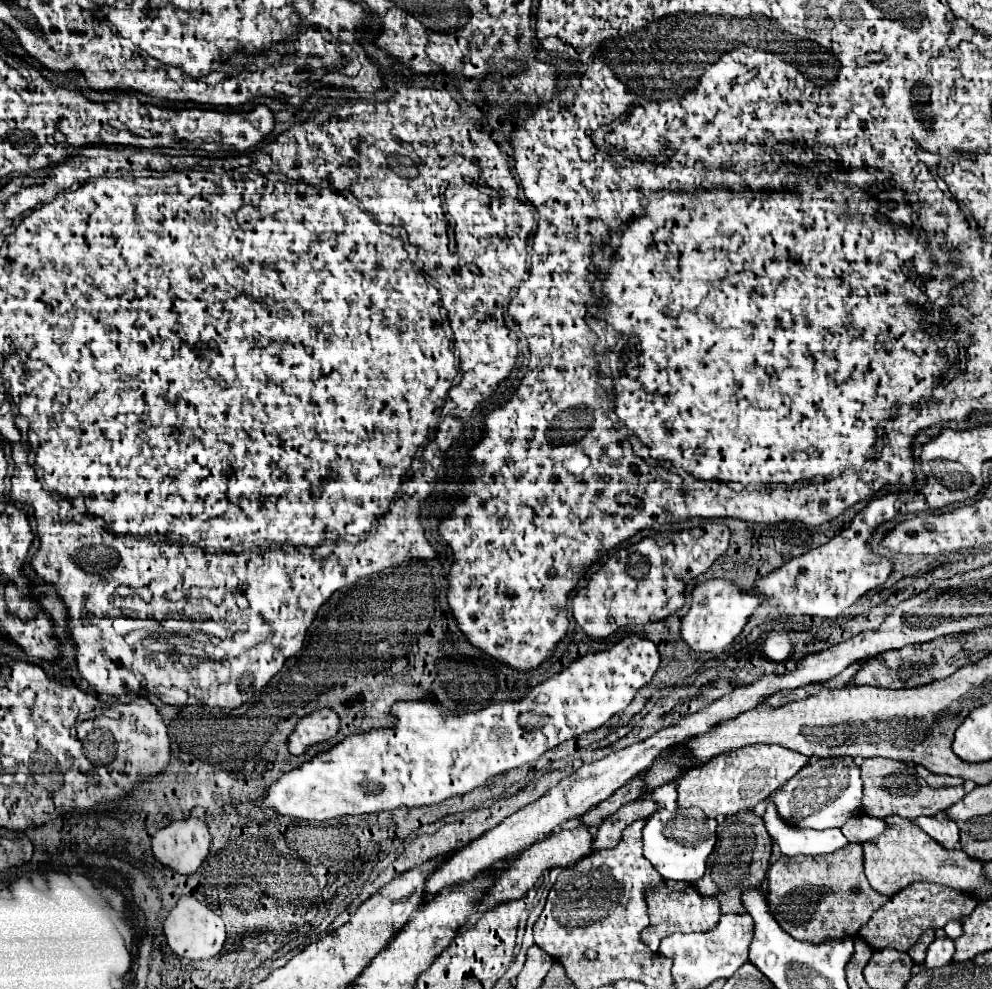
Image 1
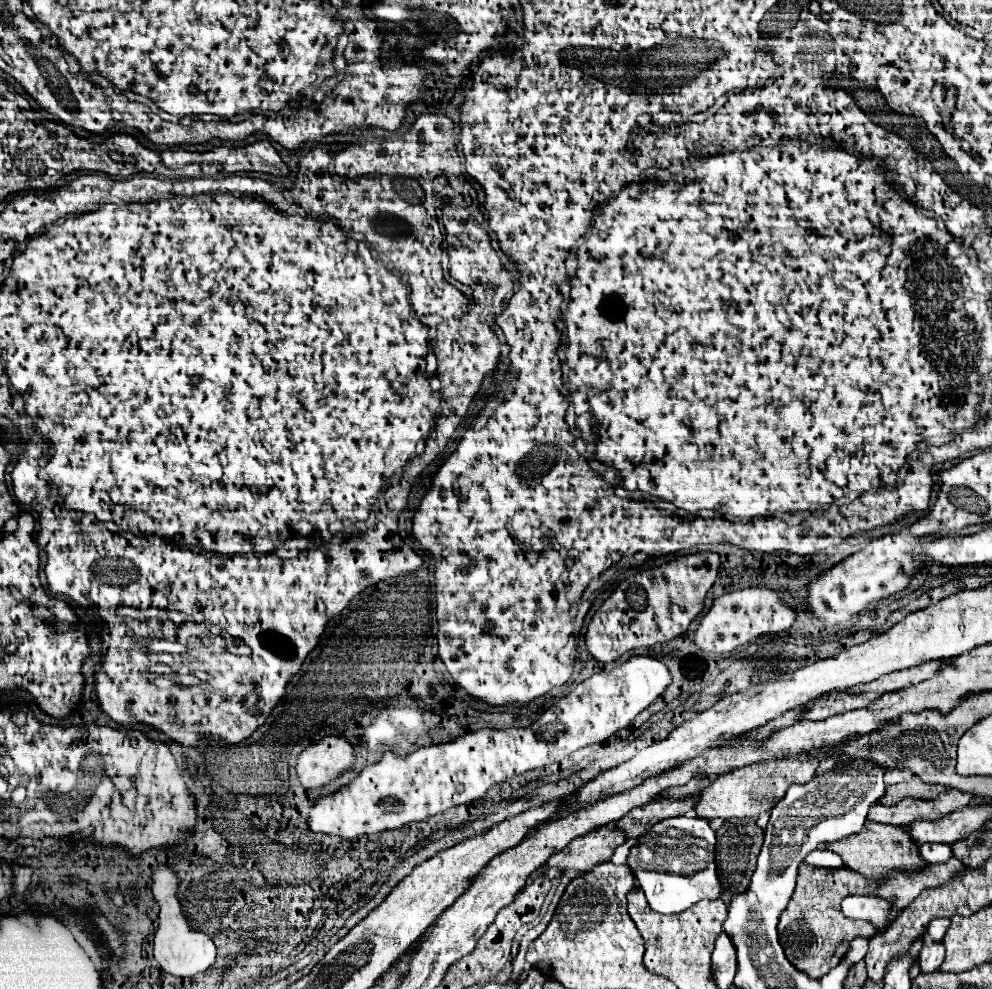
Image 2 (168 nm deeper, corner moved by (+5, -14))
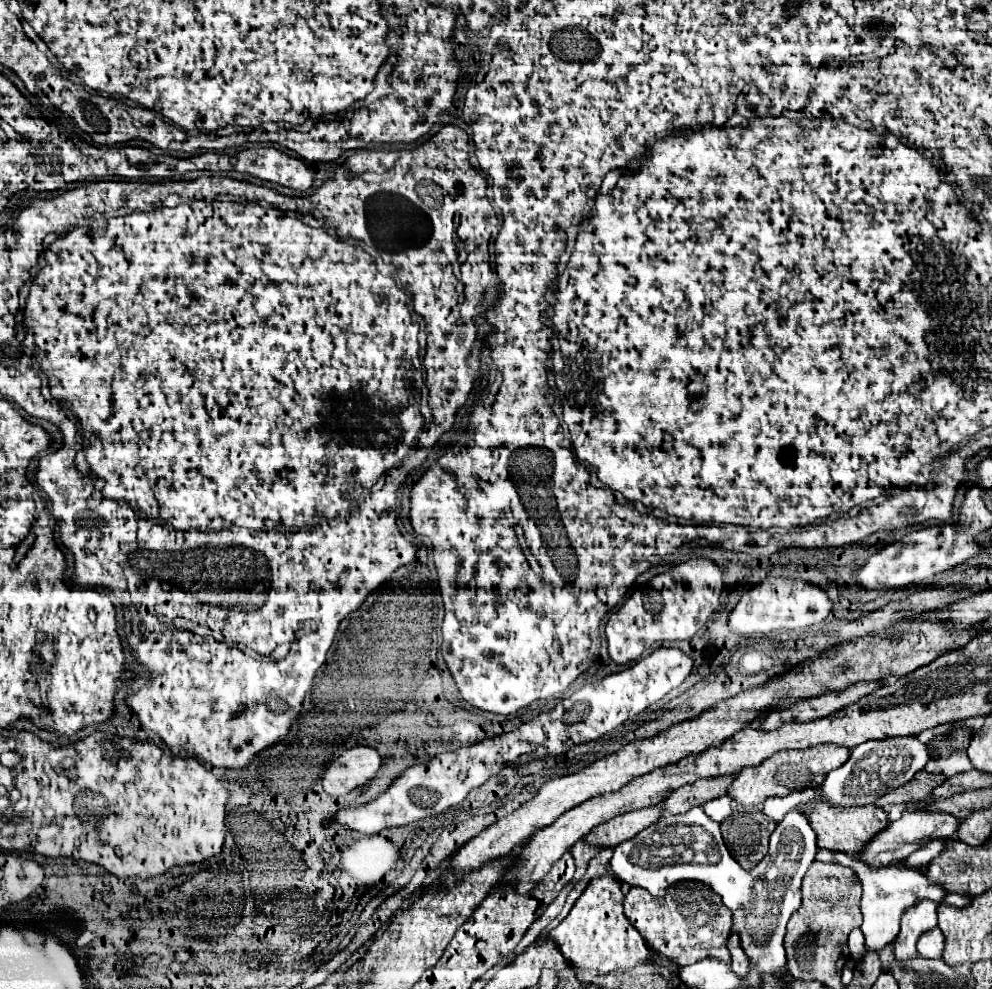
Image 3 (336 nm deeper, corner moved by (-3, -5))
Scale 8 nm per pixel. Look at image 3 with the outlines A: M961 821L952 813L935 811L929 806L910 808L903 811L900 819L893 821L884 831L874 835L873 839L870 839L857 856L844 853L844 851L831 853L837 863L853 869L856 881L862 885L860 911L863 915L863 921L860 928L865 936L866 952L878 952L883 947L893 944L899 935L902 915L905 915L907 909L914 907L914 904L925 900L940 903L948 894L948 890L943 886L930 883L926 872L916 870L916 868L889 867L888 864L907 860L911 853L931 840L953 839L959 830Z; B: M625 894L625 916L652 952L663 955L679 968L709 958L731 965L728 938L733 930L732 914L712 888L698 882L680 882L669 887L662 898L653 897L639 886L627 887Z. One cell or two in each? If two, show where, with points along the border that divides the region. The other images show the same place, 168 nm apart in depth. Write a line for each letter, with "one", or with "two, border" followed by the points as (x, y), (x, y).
A: two, border (855, 857), (874, 868), (883, 865), (887, 866)
B: one

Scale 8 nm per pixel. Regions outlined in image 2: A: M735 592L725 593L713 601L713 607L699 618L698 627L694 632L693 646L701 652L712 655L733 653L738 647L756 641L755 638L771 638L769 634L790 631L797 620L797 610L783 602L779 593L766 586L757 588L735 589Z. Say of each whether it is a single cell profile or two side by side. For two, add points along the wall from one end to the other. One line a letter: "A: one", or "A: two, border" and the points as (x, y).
A: one

